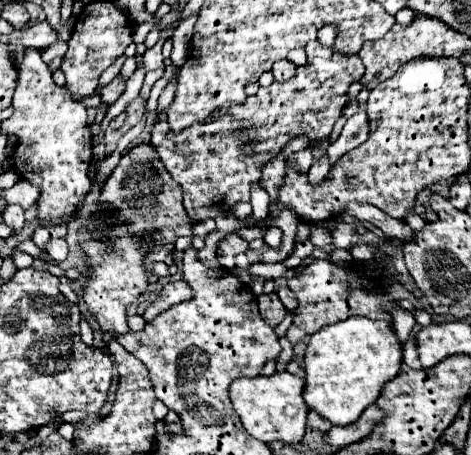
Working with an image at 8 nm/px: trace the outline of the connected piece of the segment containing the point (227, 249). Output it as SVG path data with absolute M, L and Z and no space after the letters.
M236 233L226 235L224 239L218 241L218 259L220 259L220 267L232 271L232 269L236 267L234 257L236 257L238 253L246 253L246 251L248 251L248 243L246 243L242 237L238 237Z

